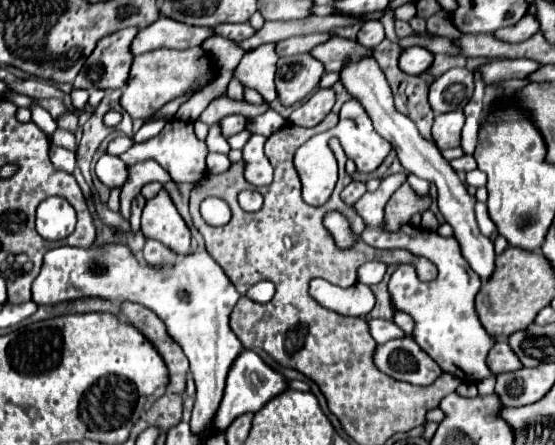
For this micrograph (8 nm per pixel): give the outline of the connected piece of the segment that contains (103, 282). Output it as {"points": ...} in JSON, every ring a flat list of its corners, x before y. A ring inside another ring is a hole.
{"points":[[107,243,101,247,93,245,87,249,69,245,49,249,41,273,33,281,33,301,37,305,55,305,79,297,101,297,119,303,131,301,145,305,159,315,167,325,169,335,181,345,191,363,191,375,197,385,191,429,209,429,223,397,227,373,235,363,235,357,243,351,241,341,229,327,229,315,241,295,235,291,219,263,215,263,205,249,181,255,171,267,139,263,129,247,119,243]]}

